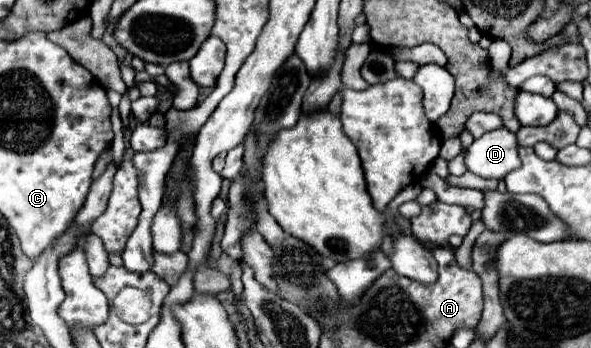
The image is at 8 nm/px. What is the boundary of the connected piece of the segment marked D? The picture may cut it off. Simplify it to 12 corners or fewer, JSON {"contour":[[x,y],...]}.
{"contour":[[499,127],[467,147],[465,165],[485,179],[519,167],[517,135]]}

